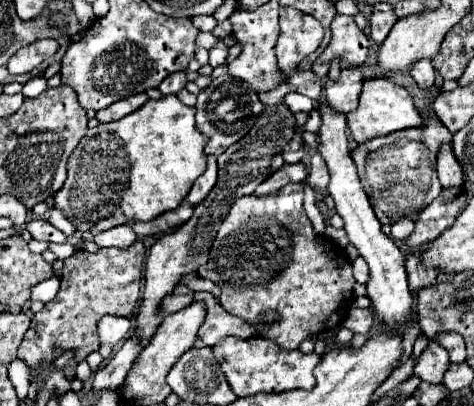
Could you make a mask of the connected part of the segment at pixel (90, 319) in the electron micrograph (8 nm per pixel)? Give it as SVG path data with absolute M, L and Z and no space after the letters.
M140 239L126 249L98 249L96 253L76 249L68 259L64 259L64 273L58 295L32 317L32 325L18 349L18 359L22 359L30 367L30 371L36 371L40 367L40 385L46 373L50 373L54 359L58 359L66 351L74 351L74 359L62 367L62 373L68 381L76 377L76 365L84 361L92 351L100 349L98 321L104 315L134 315L140 297L142 265L144 243Z

